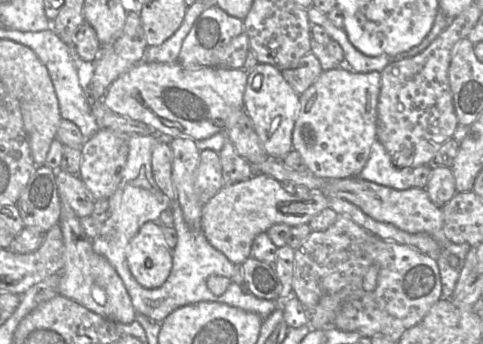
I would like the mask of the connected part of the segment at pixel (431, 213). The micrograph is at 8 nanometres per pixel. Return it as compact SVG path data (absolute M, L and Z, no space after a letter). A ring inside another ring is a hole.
M268 157L264 162L253 167L254 172L269 175L279 182L290 181L299 186L305 186L310 192L322 193L327 198L341 198L359 207L374 220L392 224L408 233L425 232L436 239L441 245L448 242L444 235L442 209L429 198L426 189L411 187L397 190L359 177L322 178L311 172L297 172L285 166L282 160Z

